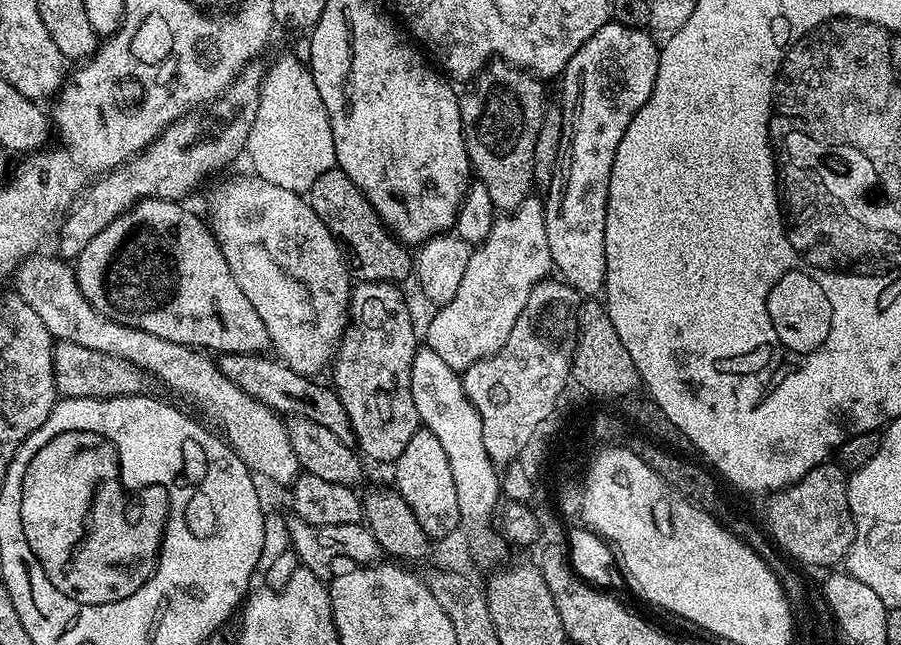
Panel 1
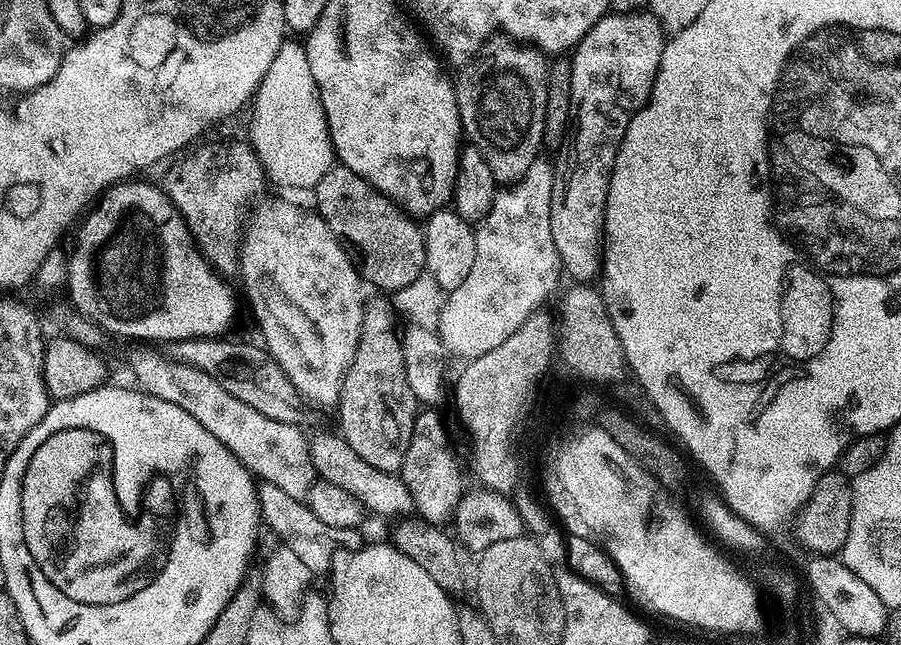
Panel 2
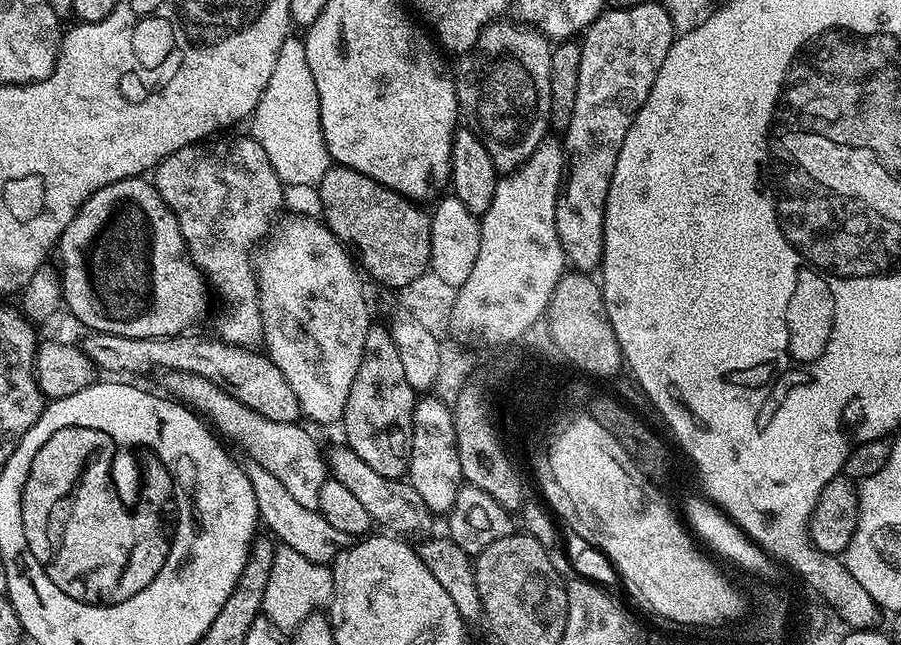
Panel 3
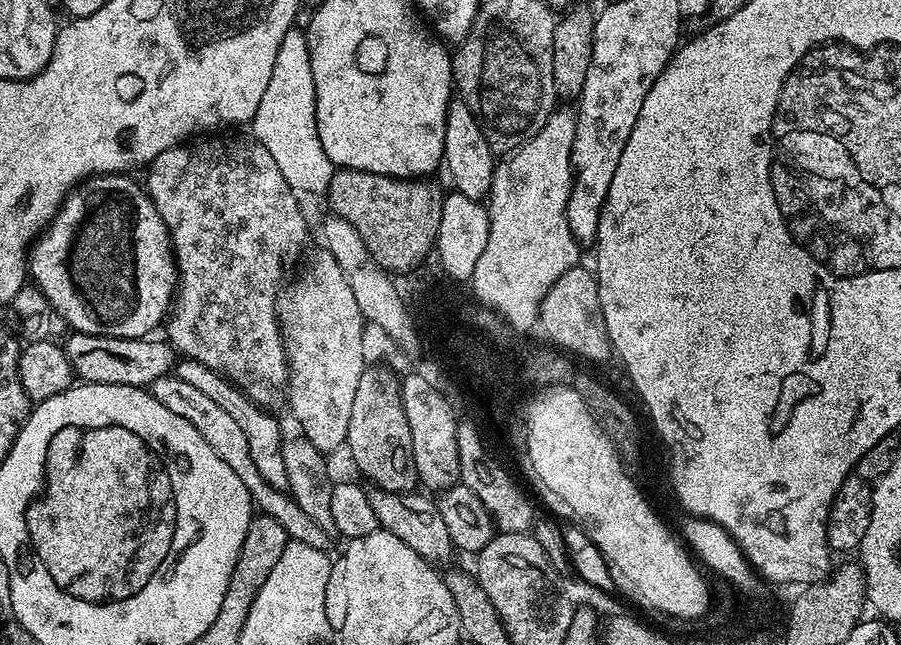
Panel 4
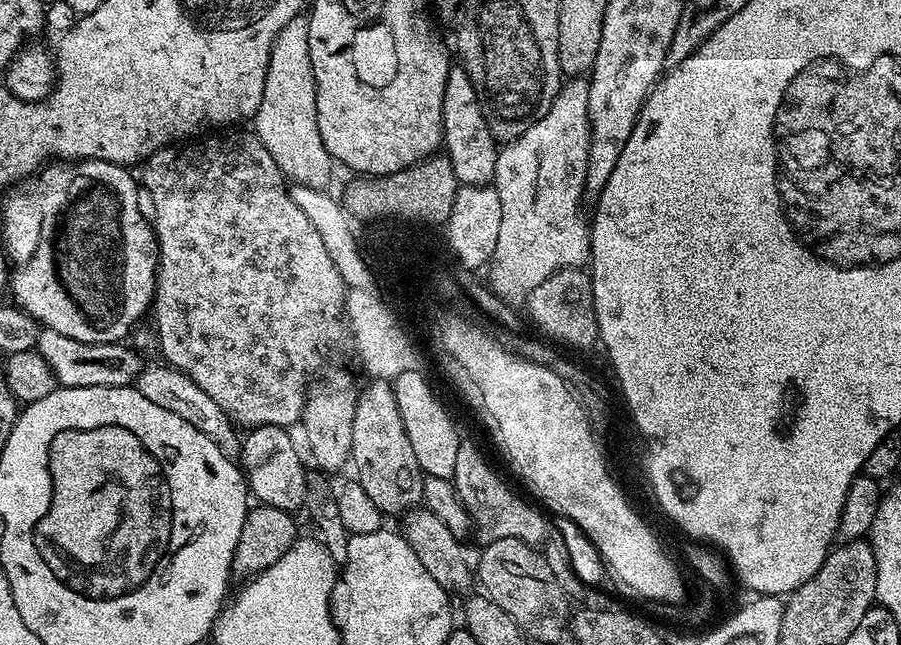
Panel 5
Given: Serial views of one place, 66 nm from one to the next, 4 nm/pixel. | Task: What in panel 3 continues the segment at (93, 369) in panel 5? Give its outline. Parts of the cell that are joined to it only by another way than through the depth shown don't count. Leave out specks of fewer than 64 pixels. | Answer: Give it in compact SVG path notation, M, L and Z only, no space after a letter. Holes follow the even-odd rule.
M105 332L88 334L82 347L90 362L104 372L148 372L152 367L165 368L165 373L188 372L209 379L226 394L256 411L272 422L299 421L300 403L290 390L290 382L278 370L276 363L263 351L240 348L237 344L225 344L223 340L202 340L193 334L155 336L154 338L126 338L111 336Z

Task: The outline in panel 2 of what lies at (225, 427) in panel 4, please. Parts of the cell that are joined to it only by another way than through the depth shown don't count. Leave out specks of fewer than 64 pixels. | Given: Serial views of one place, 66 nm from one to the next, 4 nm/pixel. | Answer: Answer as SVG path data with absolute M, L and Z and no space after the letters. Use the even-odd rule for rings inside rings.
M261 483L258 491L260 493L260 518L266 525L267 531L269 528L280 539L277 541L283 547L290 549L302 561L302 566L306 566L310 574L327 573L332 567L332 559L338 550L356 552L364 547L366 537L363 536L363 531L355 528L326 526L326 522L314 518L314 514L304 500L290 497L278 486Z

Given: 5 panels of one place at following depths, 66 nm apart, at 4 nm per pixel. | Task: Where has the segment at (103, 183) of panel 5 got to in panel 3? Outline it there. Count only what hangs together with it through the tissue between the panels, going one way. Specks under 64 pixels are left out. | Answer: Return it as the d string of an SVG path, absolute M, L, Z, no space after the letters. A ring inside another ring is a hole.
M144 178L131 180L119 180L110 182L110 186L102 186L102 190L92 193L84 205L77 210L74 218L66 226L66 230L60 235L58 253L60 252L60 291L66 308L72 311L72 316L80 324L89 324L93 333L105 332L111 336L125 336L126 338L154 338L155 336L178 336L189 331L191 324L196 324L204 316L208 308L208 296L210 297L210 285L200 272L200 267L192 261L192 255L188 253L186 242L182 238L182 230L178 226L178 218L166 206L166 202L158 194L155 183Z

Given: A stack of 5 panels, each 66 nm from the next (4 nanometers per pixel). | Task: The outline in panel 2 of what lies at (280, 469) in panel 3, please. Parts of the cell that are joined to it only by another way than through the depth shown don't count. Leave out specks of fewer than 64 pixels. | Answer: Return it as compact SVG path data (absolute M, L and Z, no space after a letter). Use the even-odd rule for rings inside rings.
M148 346L137 348L140 349L130 356L130 366L140 380L139 389L145 395L181 406L230 449L246 465L248 471L263 483L278 486L292 498L304 500L307 497L310 486L316 481L316 475L315 468L308 459L307 435L302 434L299 425L277 422L266 417L266 414L259 413L223 389L214 378L198 367L166 354L164 356L156 350L148 349L151 348Z

